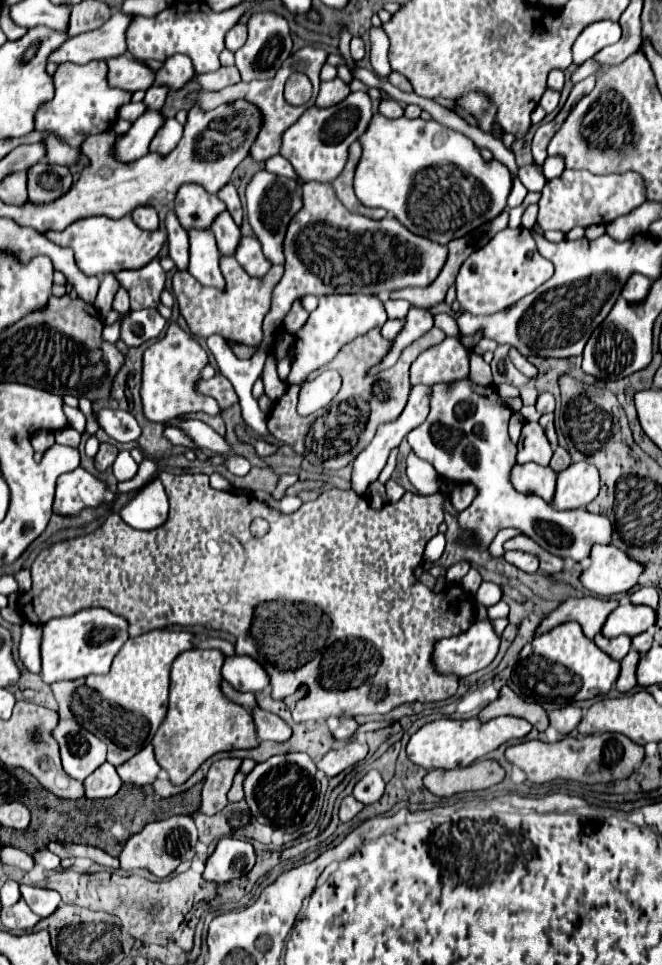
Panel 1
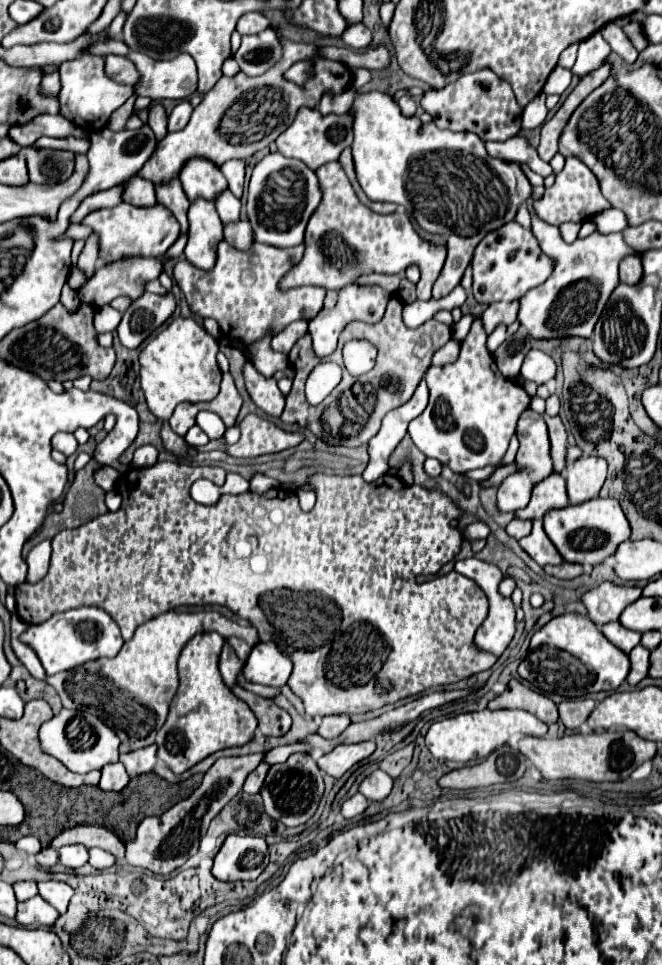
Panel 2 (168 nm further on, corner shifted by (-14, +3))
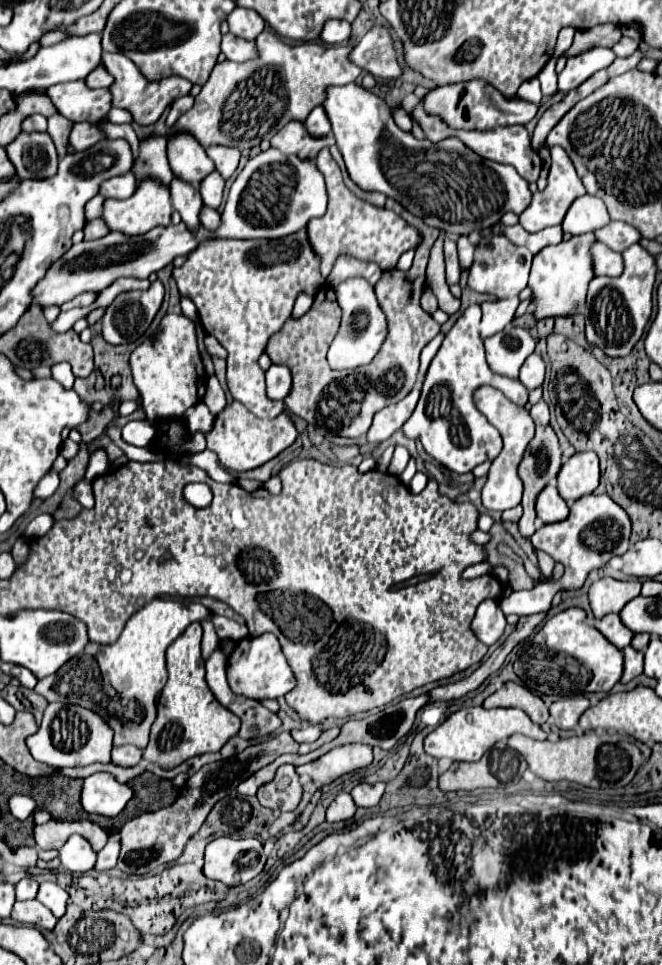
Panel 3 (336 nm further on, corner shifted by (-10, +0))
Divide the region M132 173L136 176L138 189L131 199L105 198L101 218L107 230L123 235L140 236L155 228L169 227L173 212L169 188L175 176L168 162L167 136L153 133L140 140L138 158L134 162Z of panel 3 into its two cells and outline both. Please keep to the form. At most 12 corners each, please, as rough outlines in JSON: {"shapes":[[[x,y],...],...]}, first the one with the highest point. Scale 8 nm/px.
{"shapes":[[[167,136],[140,140],[132,173],[137,182],[153,178],[170,188]],[[138,182],[131,199],[105,198],[109,232],[140,236],[171,225],[169,188]]]}

